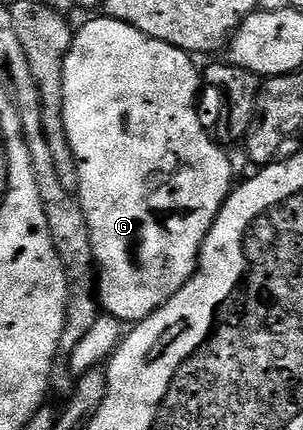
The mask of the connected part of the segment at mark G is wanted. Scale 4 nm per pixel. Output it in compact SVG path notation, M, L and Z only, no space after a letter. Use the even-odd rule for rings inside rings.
M99 16L93 22L85 24L81 30L75 31L72 39L72 47L64 61L64 123L66 124L66 136L70 140L70 148L76 157L78 164L78 180L80 189L78 201L84 209L84 215L88 221L88 231L92 241L92 257L98 267L98 302L103 313L114 317L121 324L135 324L141 322L146 316L150 316L170 296L174 296L192 278L196 271L196 264L200 260L200 249L222 208L222 204L228 199L234 189L232 182L232 162L223 145L213 135L204 131L200 123L200 114L196 111L196 93L202 86L202 74L194 63L193 55L187 50L180 50L176 46L166 44L157 38L151 38L138 28L134 28L125 22L119 22L107 16Z

